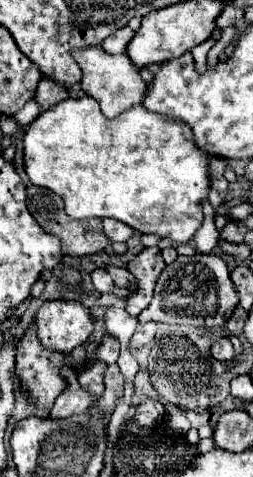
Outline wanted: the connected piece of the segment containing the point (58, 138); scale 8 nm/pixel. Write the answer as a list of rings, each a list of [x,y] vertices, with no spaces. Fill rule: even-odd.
[[[90,96],[68,98],[50,108],[50,112],[40,112],[24,134],[24,168],[32,184],[44,186],[64,200],[68,216],[76,220],[114,218],[142,234],[168,236],[176,246],[186,244],[200,228],[200,202],[208,198],[210,188],[208,154],[194,144],[192,132],[184,122],[148,112],[142,104],[110,120]]]

